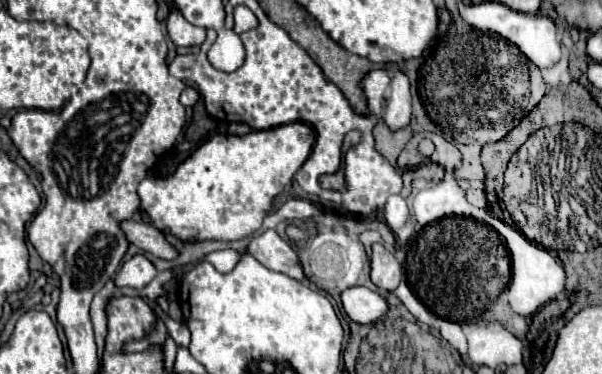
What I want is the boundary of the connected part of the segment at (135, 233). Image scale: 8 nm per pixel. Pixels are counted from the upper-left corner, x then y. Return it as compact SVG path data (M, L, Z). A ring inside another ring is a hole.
M127 220L121 226L123 226L129 242L135 244L137 248L151 252L153 256L163 258L163 260L175 260L179 256L179 252L167 242L163 232L157 230L155 226L141 224L141 222L135 222L135 220Z

